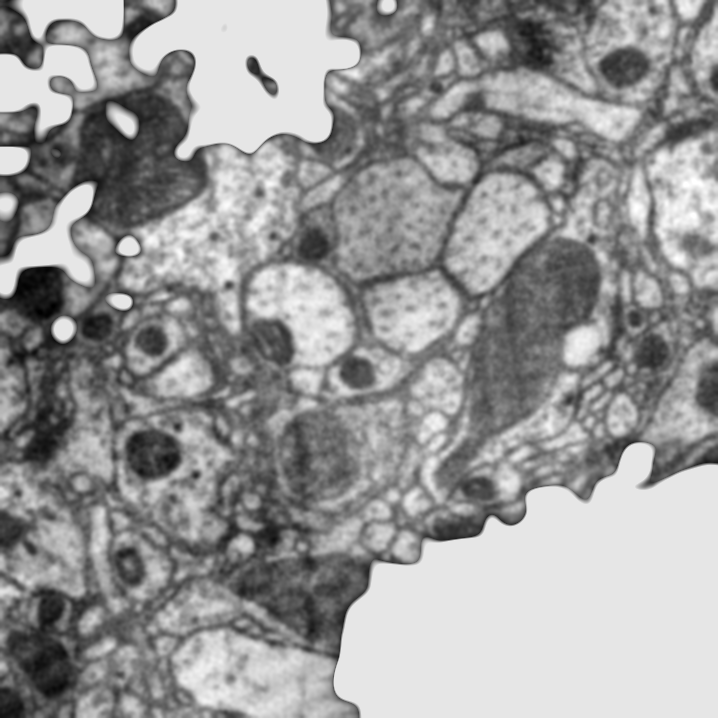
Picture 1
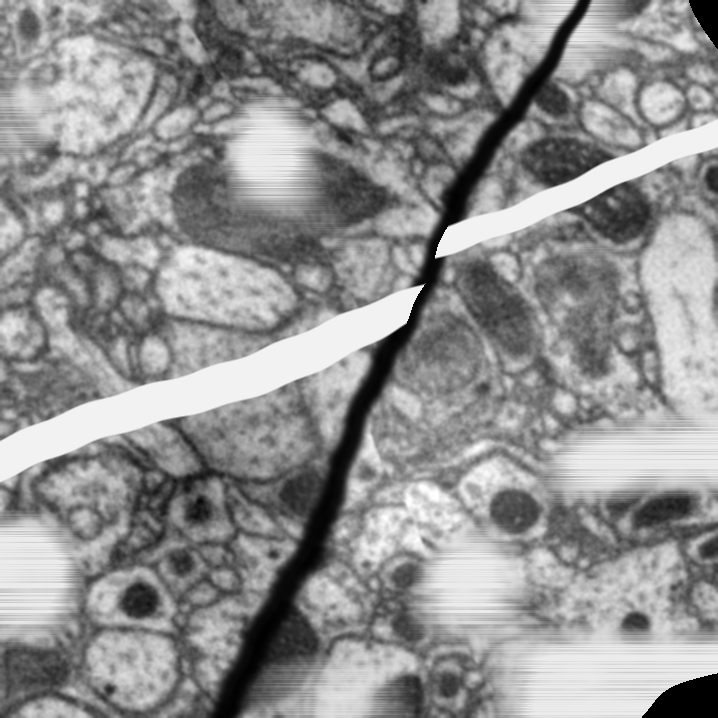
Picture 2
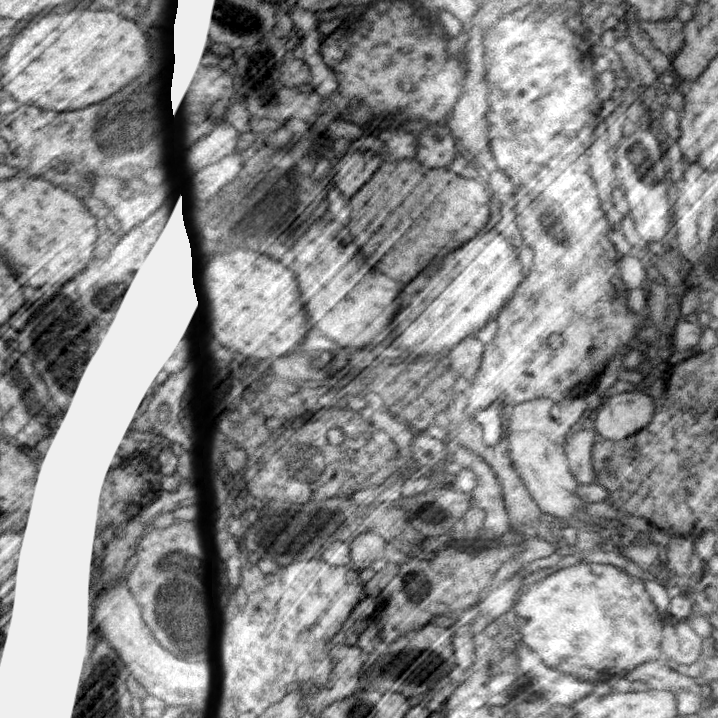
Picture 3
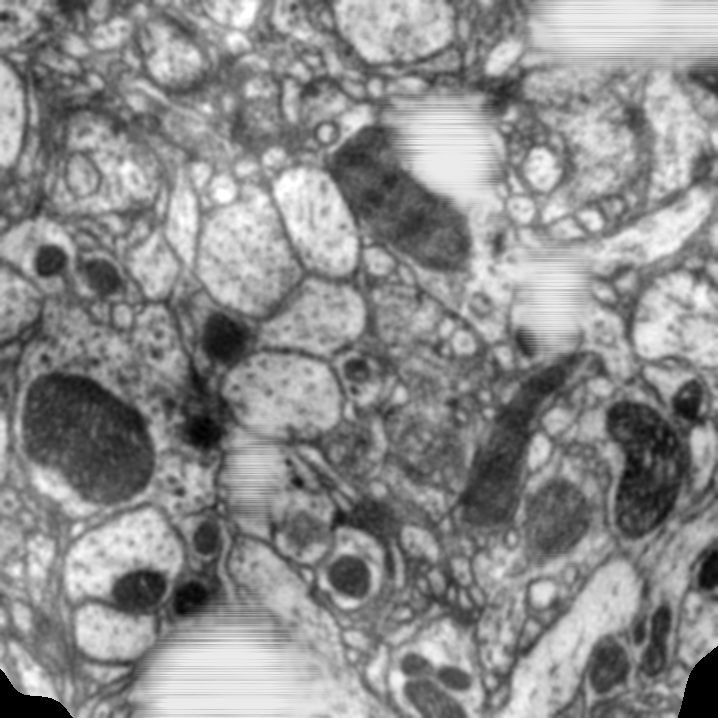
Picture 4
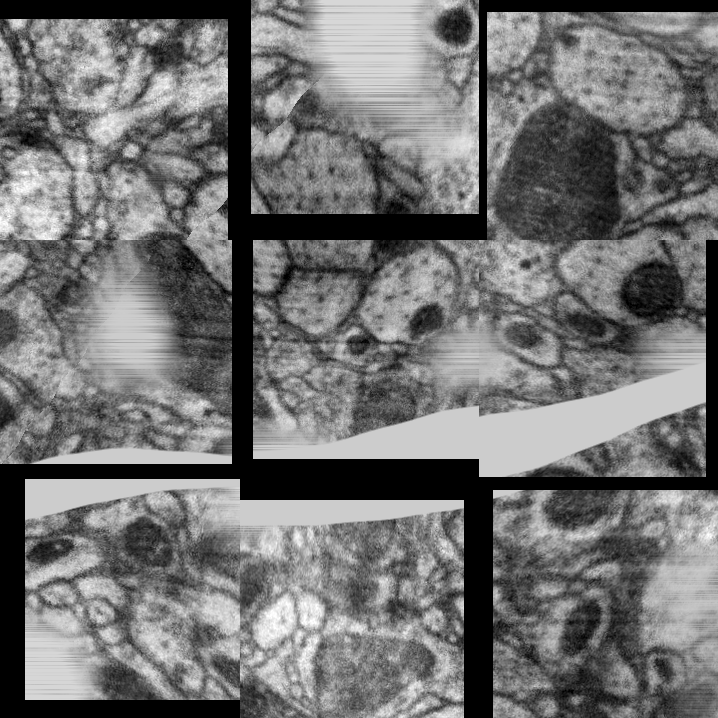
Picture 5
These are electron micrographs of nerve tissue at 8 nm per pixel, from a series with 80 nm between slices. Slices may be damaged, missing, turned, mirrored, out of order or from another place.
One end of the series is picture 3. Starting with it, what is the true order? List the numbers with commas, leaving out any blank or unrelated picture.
3, 4, 2, 5, 1

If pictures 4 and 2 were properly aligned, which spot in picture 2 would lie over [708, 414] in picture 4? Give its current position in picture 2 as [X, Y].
[585, 102]

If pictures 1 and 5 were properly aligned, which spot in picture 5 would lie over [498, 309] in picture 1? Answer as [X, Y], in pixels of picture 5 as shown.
[214, 299]

